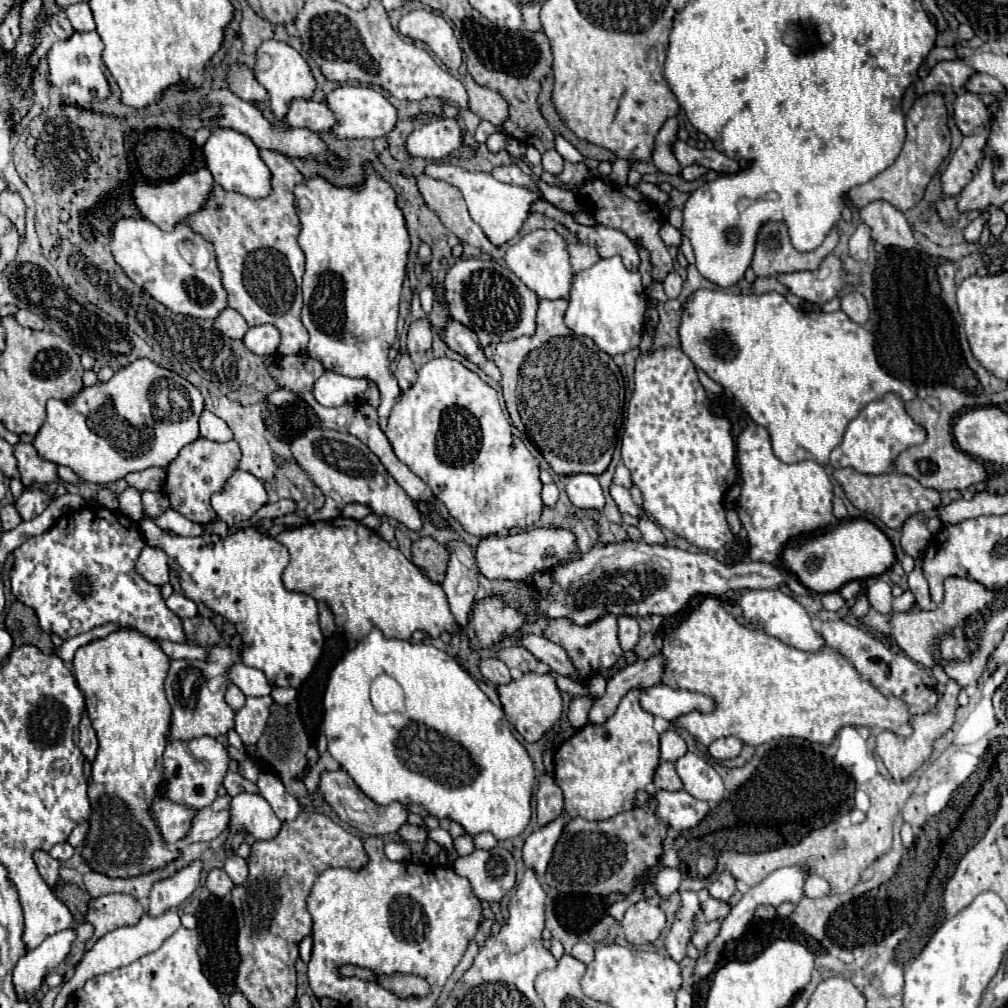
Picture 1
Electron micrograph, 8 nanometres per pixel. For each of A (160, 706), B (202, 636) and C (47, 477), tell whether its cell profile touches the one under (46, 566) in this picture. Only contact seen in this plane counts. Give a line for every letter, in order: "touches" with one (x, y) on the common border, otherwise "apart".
A: touches (140, 632)
B: touches (183, 631)
C: apart

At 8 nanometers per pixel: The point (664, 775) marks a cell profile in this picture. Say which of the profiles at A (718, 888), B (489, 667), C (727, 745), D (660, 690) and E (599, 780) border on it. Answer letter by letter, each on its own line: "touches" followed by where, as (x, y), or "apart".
A: apart
B: apart
C: apart
D: apart
E: touches (654, 772)

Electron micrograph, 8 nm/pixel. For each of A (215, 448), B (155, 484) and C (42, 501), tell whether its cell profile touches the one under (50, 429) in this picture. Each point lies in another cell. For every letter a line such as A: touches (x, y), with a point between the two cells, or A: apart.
A: touches (181, 449)
B: touches (144, 470)
C: apart

